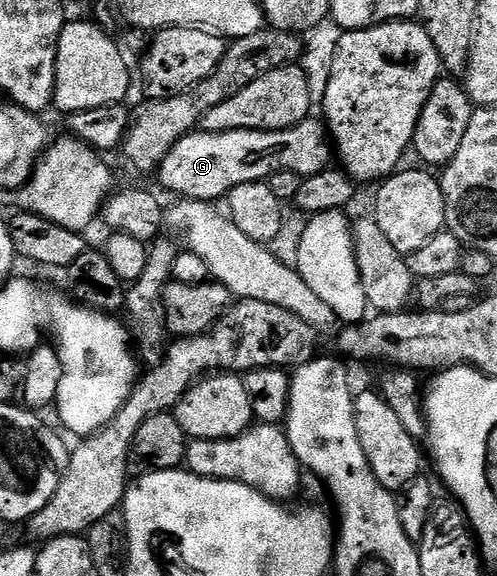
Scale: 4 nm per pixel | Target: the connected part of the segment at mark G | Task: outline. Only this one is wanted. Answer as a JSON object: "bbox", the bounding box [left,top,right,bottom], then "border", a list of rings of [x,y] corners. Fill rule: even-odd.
{"bbox":[156,119,332,202],"border":[[[307,119],[280,131],[237,129],[223,133],[195,131],[184,135],[164,155],[156,180],[176,197],[188,201],[221,202],[240,183],[266,181],[276,171],[296,171],[302,178],[331,168],[332,141],[321,120]]]}

